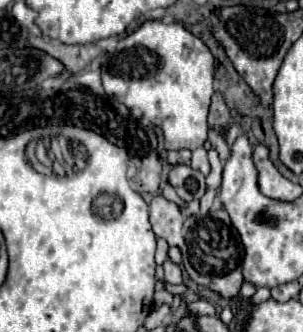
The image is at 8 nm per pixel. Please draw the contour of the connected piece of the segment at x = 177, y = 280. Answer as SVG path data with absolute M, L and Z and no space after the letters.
M169 257L163 262L163 270L165 270L165 282L167 284L181 284L181 270L177 264L173 264Z

